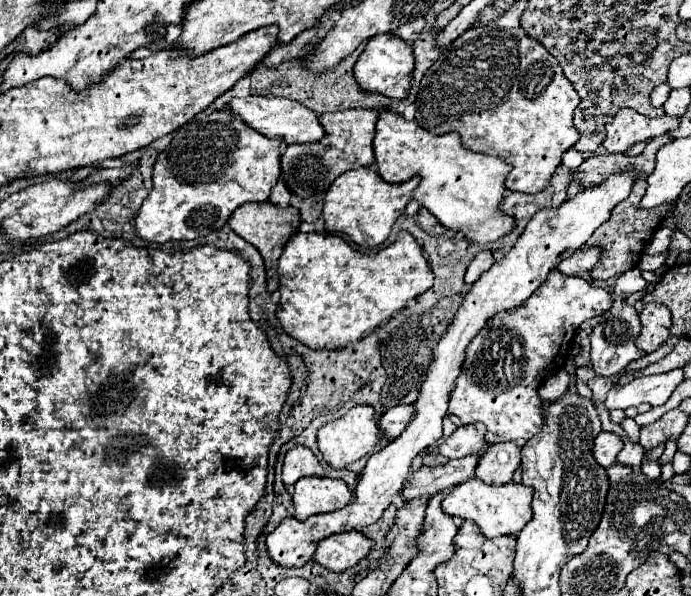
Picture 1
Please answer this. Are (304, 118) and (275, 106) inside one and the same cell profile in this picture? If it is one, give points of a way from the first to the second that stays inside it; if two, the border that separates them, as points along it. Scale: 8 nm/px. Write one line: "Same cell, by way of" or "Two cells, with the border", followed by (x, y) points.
Same cell, by way of (288, 116)

